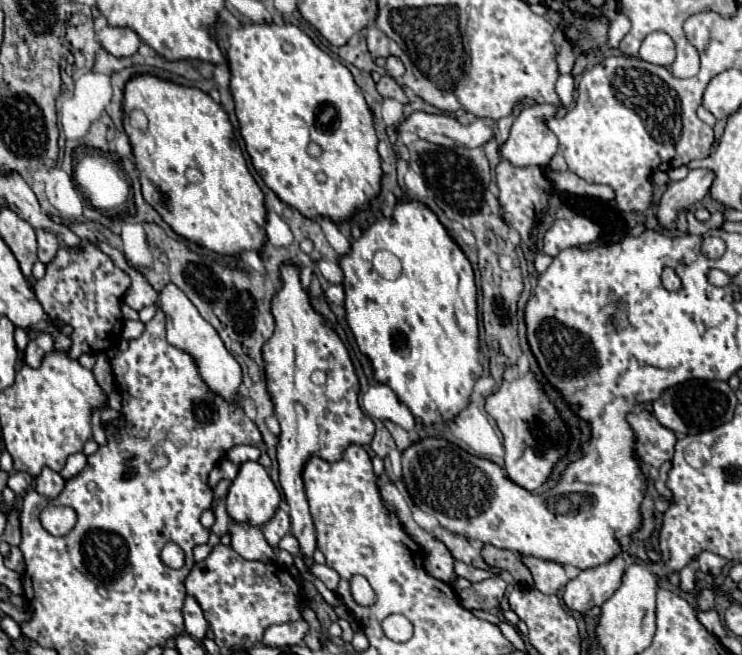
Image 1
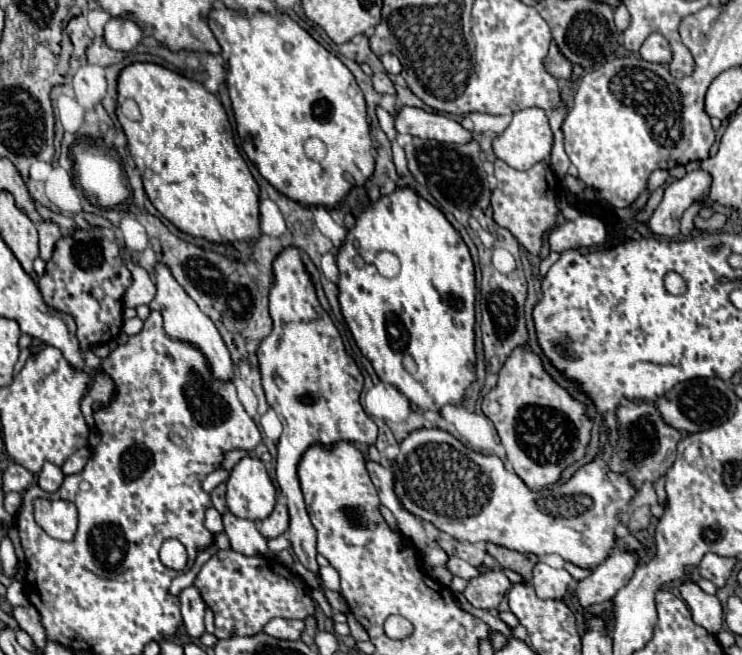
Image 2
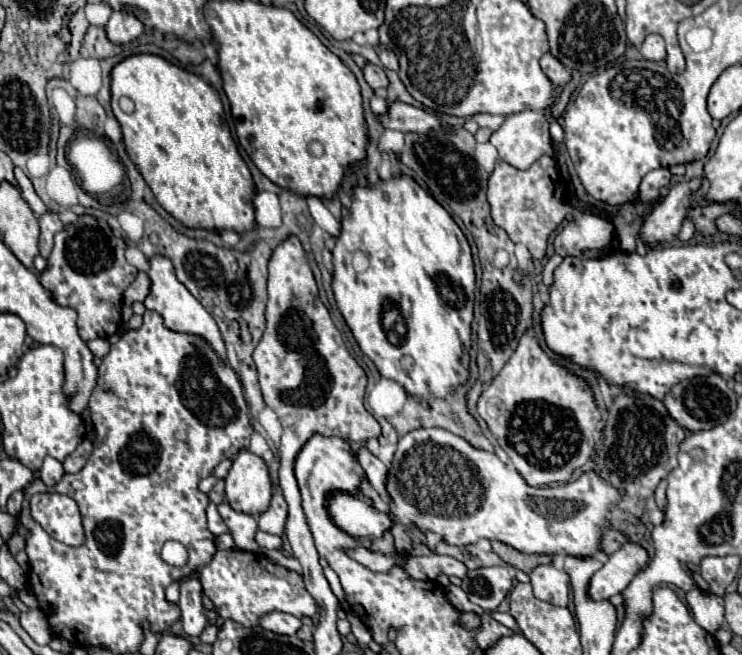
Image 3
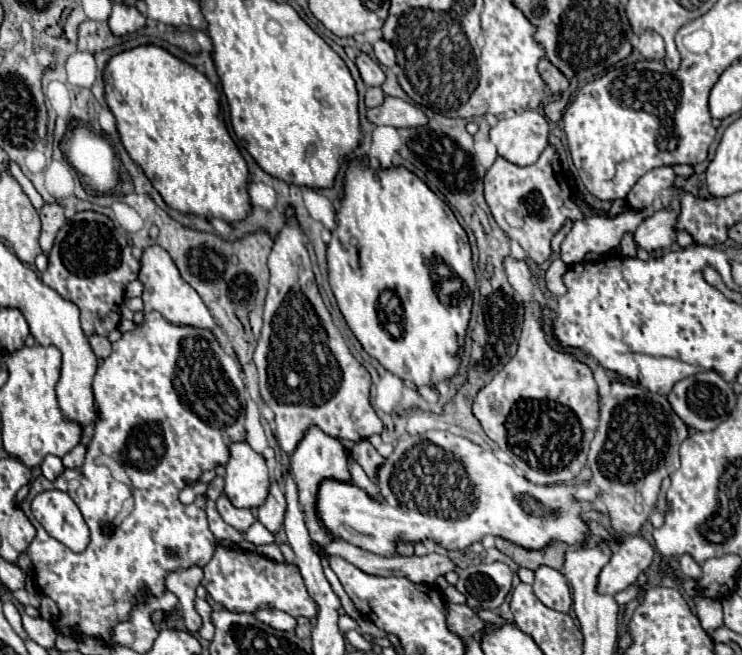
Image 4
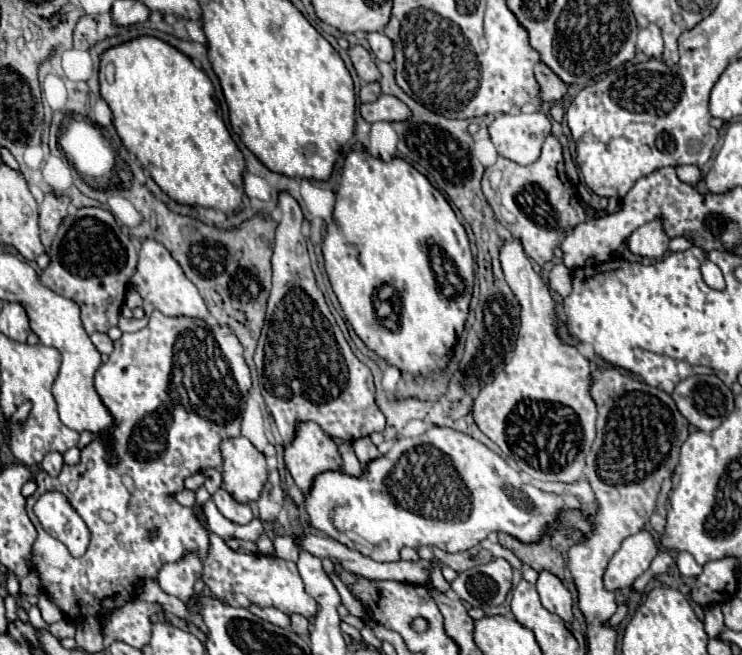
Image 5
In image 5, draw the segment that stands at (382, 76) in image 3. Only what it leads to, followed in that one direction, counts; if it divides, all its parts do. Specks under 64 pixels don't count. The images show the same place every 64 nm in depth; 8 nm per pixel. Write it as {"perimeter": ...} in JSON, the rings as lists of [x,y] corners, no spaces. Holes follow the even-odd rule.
{"perimeter":[[[352,46],[350,48],[350,58],[352,58],[352,64],[354,64],[358,76],[364,82],[378,82],[380,80],[380,70],[376,68],[376,64],[372,60],[372,54],[368,50],[364,50],[362,46]]]}

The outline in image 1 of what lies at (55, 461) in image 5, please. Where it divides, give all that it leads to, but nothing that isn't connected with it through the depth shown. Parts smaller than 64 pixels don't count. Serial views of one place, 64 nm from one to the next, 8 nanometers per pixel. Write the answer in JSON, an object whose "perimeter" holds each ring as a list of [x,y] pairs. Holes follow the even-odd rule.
{"perimeter":[[[44,468],[42,474],[36,478],[36,492],[46,498],[56,498],[64,490],[64,484],[66,482],[58,472]]]}

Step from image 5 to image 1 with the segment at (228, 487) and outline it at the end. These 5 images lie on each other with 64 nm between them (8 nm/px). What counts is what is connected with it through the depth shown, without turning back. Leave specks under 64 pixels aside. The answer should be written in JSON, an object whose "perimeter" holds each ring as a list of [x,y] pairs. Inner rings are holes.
{"perimeter":[[[244,462],[238,478],[232,482],[226,510],[238,524],[262,526],[280,506],[280,492],[272,484],[268,472],[258,462]]]}

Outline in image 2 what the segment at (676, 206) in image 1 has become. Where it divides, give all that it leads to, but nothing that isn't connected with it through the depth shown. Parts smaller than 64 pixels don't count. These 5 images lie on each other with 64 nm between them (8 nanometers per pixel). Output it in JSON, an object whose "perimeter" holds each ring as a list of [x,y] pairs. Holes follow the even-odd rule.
{"perimeter":[[[704,170],[688,172],[682,180],[674,180],[650,218],[650,230],[656,236],[674,238],[680,234],[680,218],[688,206],[700,200],[710,188],[712,178]]]}

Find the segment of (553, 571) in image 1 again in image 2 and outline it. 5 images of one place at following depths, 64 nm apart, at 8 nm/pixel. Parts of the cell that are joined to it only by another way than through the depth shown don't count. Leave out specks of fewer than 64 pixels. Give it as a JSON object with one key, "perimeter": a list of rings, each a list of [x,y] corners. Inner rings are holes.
{"perimeter":[[[536,562],[532,584],[540,598],[562,598],[568,590],[568,584],[572,584],[572,576],[562,568]]]}

